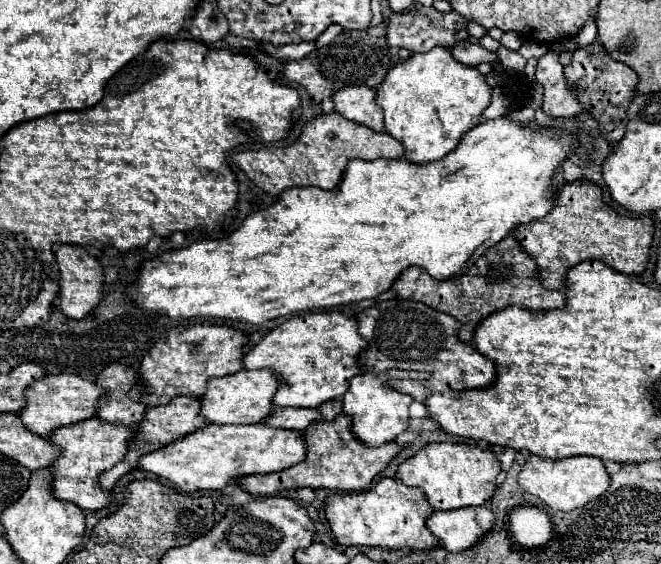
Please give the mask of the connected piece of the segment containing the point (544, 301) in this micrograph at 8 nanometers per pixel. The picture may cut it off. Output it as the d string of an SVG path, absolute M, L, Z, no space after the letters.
M508 234L502 242L494 246L494 266L490 268L488 276L482 274L462 274L450 280L434 280L422 268L406 268L402 276L392 286L400 298L404 300L418 300L432 306L438 312L454 316L462 322L458 332L462 342L472 342L474 330L492 312L498 312L510 304L520 304L528 310L554 310L566 306L566 292L564 290L546 290L538 280L538 266L530 258L530 254L520 246L520 242Z

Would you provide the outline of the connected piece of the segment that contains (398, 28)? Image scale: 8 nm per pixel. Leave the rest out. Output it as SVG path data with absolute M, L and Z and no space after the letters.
M414 4L410 8L410 14L390 14L390 24L388 24L388 42L390 46L398 48L408 48L412 52L428 52L434 46L454 46L456 42L468 40L470 34L466 30L470 20L460 16L456 10L452 12L438 12L430 6L418 6Z

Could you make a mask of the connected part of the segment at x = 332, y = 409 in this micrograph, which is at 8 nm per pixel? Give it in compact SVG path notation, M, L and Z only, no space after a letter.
M332 400L332 402L324 402L320 408L320 414L326 418L326 420L334 420L338 414L342 414L342 400Z

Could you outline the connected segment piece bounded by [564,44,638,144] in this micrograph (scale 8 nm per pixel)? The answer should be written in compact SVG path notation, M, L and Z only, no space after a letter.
M590 44L574 52L574 58L570 66L564 68L564 74L570 82L576 84L580 102L600 122L602 134L606 136L606 140L612 144L618 144L626 134L626 122L628 122L626 108L636 96L636 84L638 84L636 72L628 68L626 64L612 60L600 44Z

